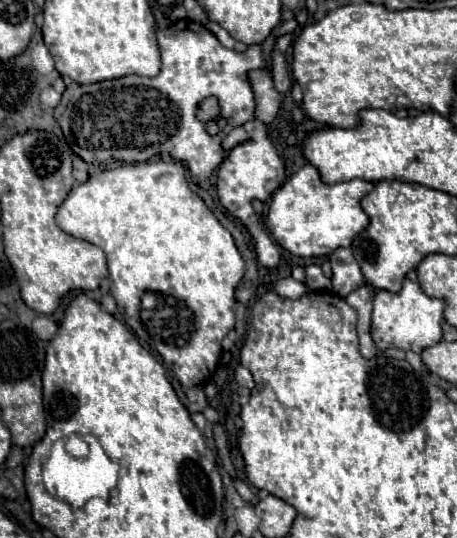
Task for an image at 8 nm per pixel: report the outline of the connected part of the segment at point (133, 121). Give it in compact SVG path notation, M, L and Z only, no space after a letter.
M184 19L176 21L174 25L166 29L158 29L158 43L160 43L160 53L162 53L162 71L160 75L148 79L148 77L138 77L138 75L128 75L112 81L100 81L92 85L68 85L66 91L62 93L60 105L54 109L54 117L58 125L62 127L62 133L72 147L72 151L84 159L86 163L92 165L112 165L116 161L122 163L144 163L154 159L156 155L166 155L172 157L174 161L184 163L190 169L190 179L196 185L202 185L222 163L224 151L220 147L222 135L208 135L204 125L196 119L196 105L214 95L224 103L226 107L226 135L234 129L244 125L246 121L254 119L256 111L256 99L254 91L250 85L250 71L256 69L268 69L268 63L264 59L262 47L252 45L248 47L246 53L236 53L232 49L226 49L204 25Z

